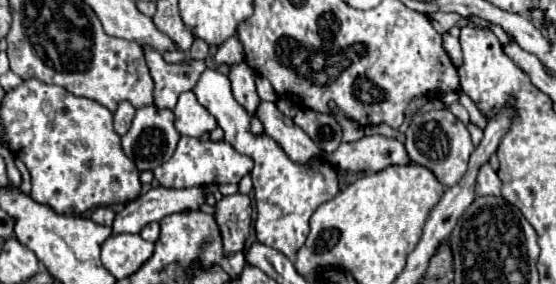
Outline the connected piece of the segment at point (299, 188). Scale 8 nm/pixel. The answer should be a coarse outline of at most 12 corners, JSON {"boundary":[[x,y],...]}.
{"boundary":[[206,69],[192,89],[224,139],[254,161],[256,237],[294,257],[336,167],[294,163]]}

